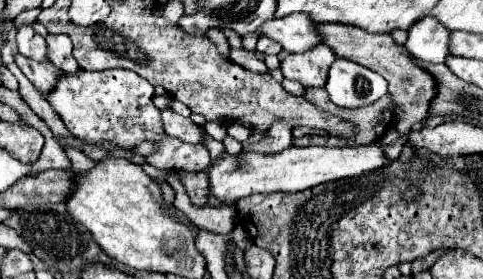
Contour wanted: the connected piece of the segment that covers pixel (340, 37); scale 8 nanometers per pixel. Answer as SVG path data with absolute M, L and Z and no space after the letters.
M319 24L319 32L323 32L325 44L331 46L333 54L351 62L357 62L377 74L381 74L389 82L389 96L395 104L395 130L401 134L401 138L389 146L383 146L383 152L391 158L397 160L403 144L407 142L407 132L415 122L421 122L429 116L429 104L437 94L437 82L435 78L421 66L411 60L413 56L407 52L405 46L399 46L389 34L369 34L363 32L355 26L345 26L345 24Z

